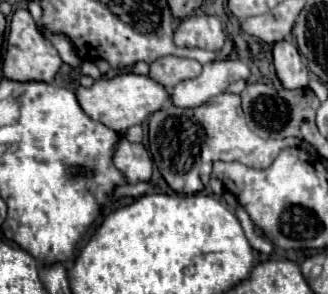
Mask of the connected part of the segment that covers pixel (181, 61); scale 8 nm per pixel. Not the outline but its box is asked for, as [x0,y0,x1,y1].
[149,56,201,90]

